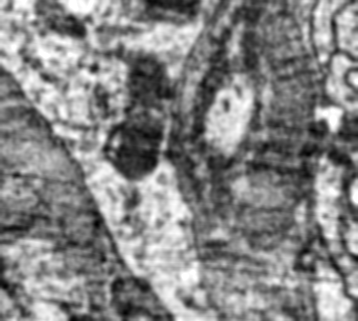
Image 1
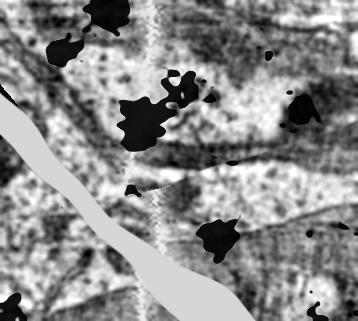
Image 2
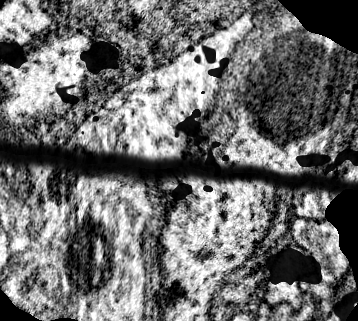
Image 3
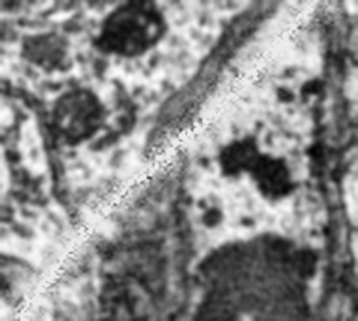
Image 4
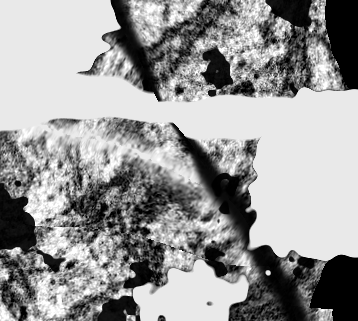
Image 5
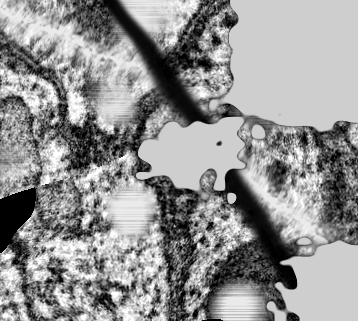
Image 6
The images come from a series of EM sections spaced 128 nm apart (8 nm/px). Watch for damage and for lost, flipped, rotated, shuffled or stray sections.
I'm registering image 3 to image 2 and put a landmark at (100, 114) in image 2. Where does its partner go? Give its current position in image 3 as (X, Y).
(166, 209)

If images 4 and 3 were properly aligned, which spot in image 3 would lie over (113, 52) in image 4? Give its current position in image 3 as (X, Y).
(74, 196)

